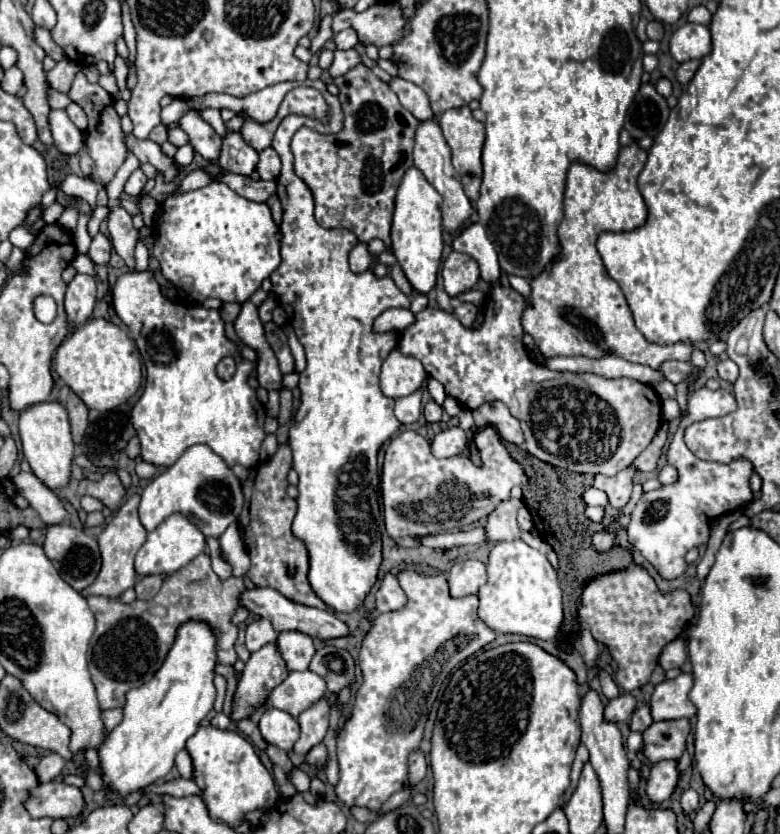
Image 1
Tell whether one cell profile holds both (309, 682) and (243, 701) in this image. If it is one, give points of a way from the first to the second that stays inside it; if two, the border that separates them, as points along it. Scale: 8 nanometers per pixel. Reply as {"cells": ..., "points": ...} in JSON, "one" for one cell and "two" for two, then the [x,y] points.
{"cells":"two","points":[[266,705],[270,692],[272,692],[272,690],[274,690],[276,686],[279,686],[288,677],[289,671]]}

